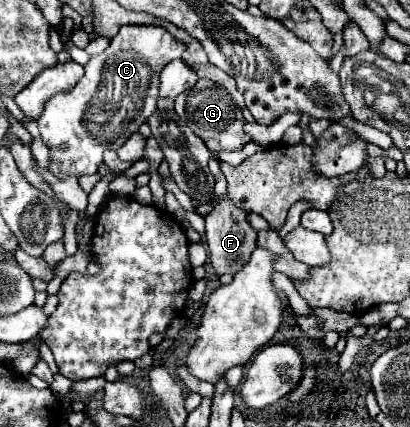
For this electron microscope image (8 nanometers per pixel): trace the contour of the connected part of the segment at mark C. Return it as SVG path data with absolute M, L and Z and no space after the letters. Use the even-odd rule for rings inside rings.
M128 25L118 31L118 35L110 41L108 49L100 55L90 57L90 61L84 65L84 77L76 83L72 93L56 95L48 105L44 107L42 115L38 117L40 137L48 145L52 153L50 171L56 177L68 177L68 175L94 175L102 155L106 149L118 149L132 133L138 131L142 123L148 121L152 113L156 113L156 101L158 101L159 82L156 82L162 68L166 63L181 58L184 45L180 41L172 39L172 35L166 29L154 27L154 25Z

